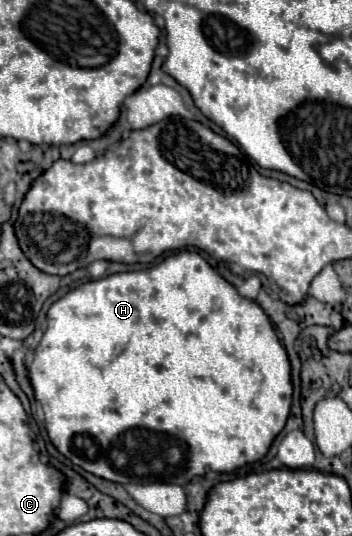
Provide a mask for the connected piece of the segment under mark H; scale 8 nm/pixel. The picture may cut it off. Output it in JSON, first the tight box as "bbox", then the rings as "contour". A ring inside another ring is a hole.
{"bbox":[28,250,292,484],"contour":[[[182,250],[164,258],[156,268],[146,268],[138,272],[110,274],[100,280],[90,280],[78,288],[66,292],[48,310],[48,328],[42,340],[34,348],[34,358],[28,368],[28,378],[34,388],[36,400],[42,404],[46,414],[46,432],[56,446],[56,450],[68,458],[72,464],[84,468],[86,472],[106,478],[118,484],[130,482],[168,482],[168,484],[188,484],[192,476],[202,476],[206,472],[230,472],[246,462],[252,464],[260,460],[278,432],[284,428],[290,404],[292,404],[292,382],[290,382],[290,362],[284,346],[280,344],[276,330],[264,310],[238,294],[238,290],[226,282],[198,252]]]}

